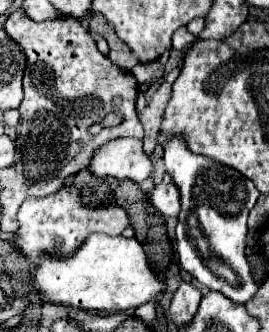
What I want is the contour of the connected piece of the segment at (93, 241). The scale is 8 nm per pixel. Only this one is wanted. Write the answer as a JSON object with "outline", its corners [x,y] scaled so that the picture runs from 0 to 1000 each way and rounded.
{"outline":[[[338,705],[264,777],[167,771],[145,807],[115,813],[115,843],[160,904],[190,916],[271,916],[331,934],[502,934],[606,892],[613,855],[561,807],[532,741],[502,717]]]}

